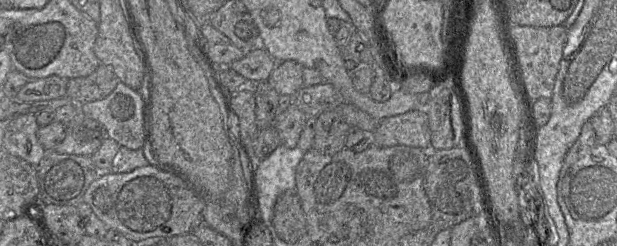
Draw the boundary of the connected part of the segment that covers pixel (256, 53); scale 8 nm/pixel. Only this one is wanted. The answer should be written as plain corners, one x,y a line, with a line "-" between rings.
257,46
229,66
248,80
249,84
267,81
277,61
262,46

